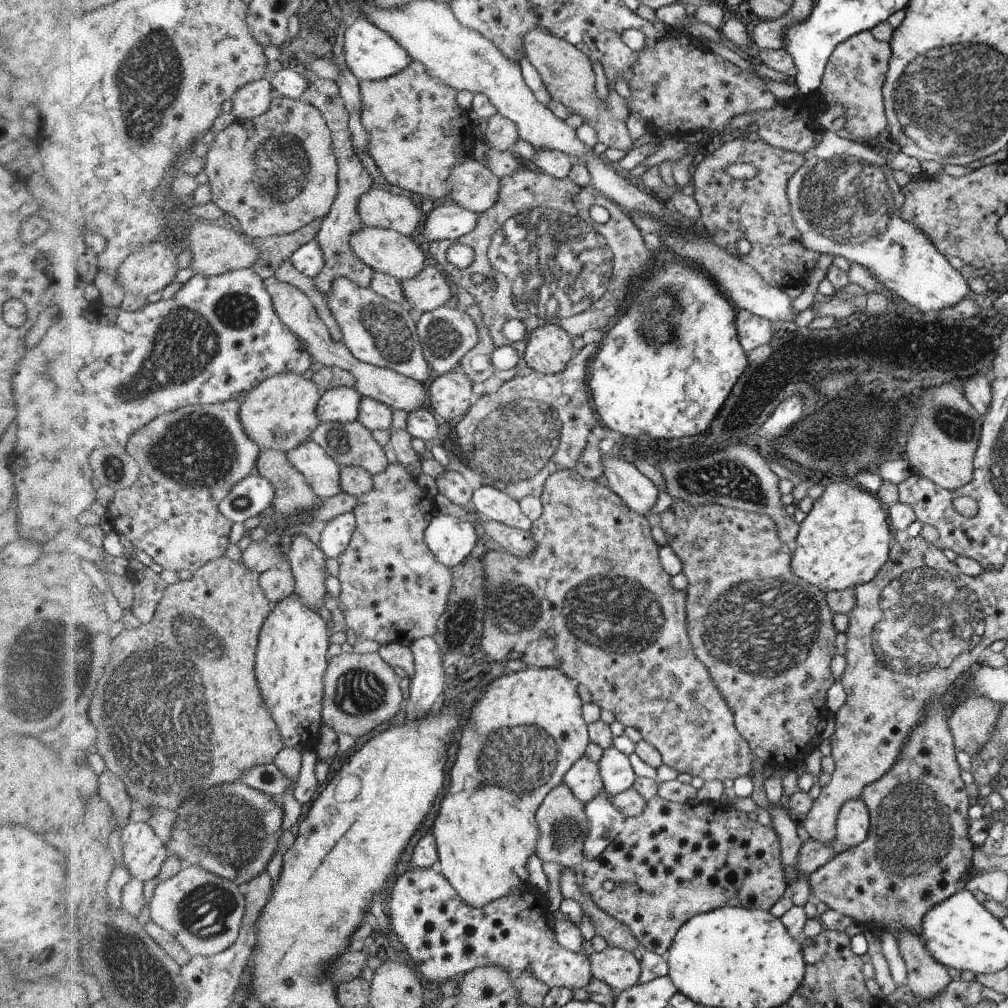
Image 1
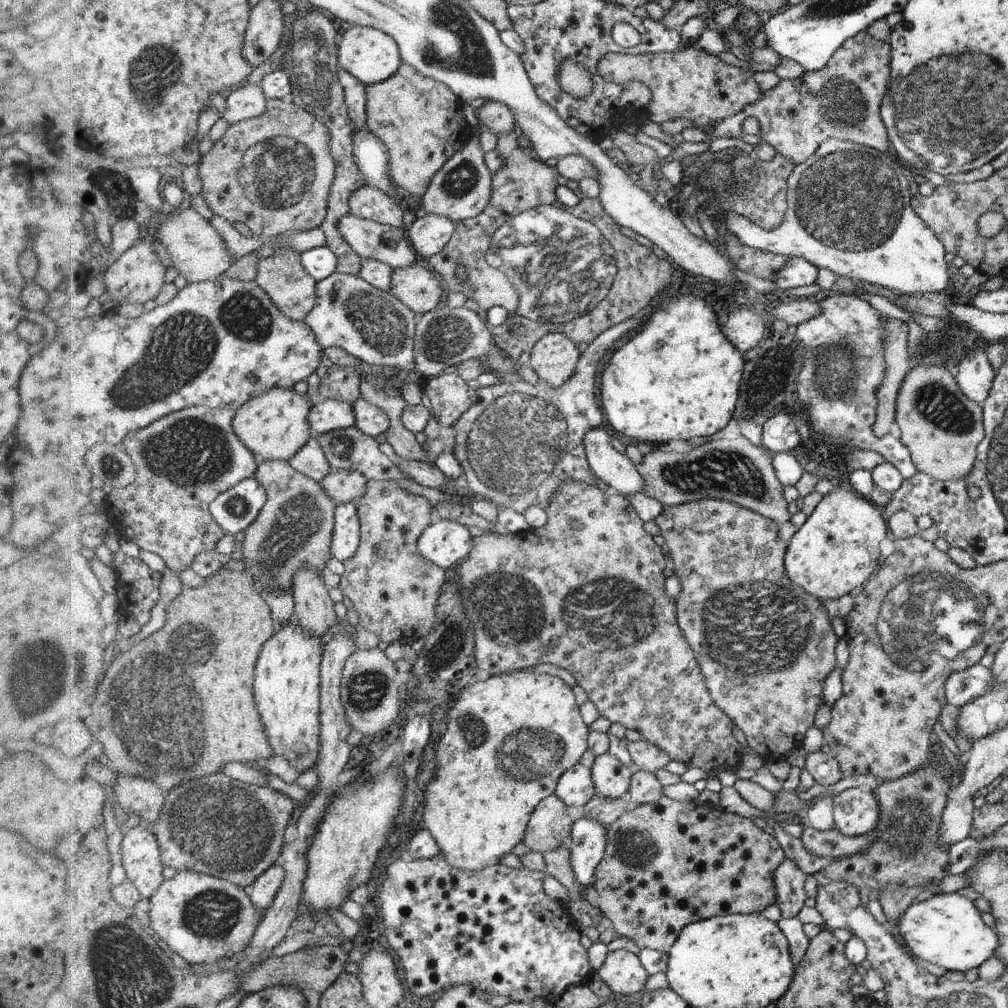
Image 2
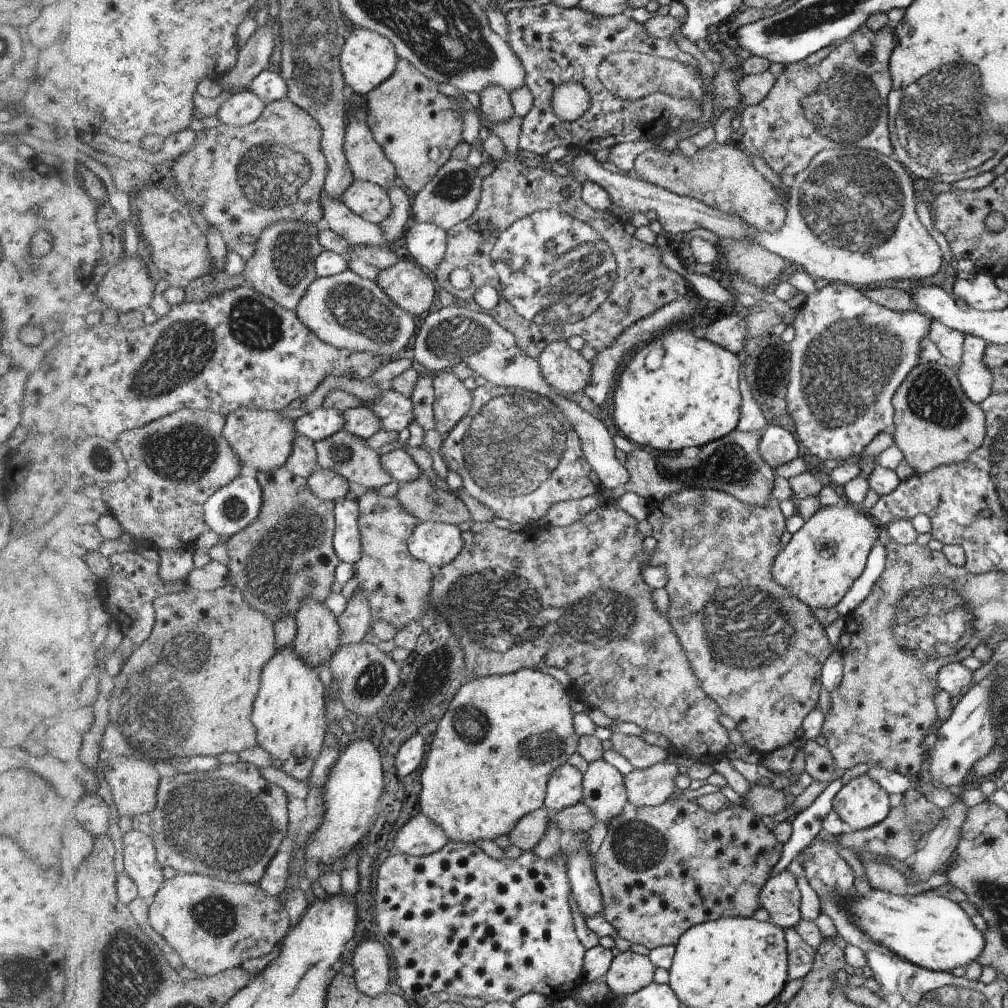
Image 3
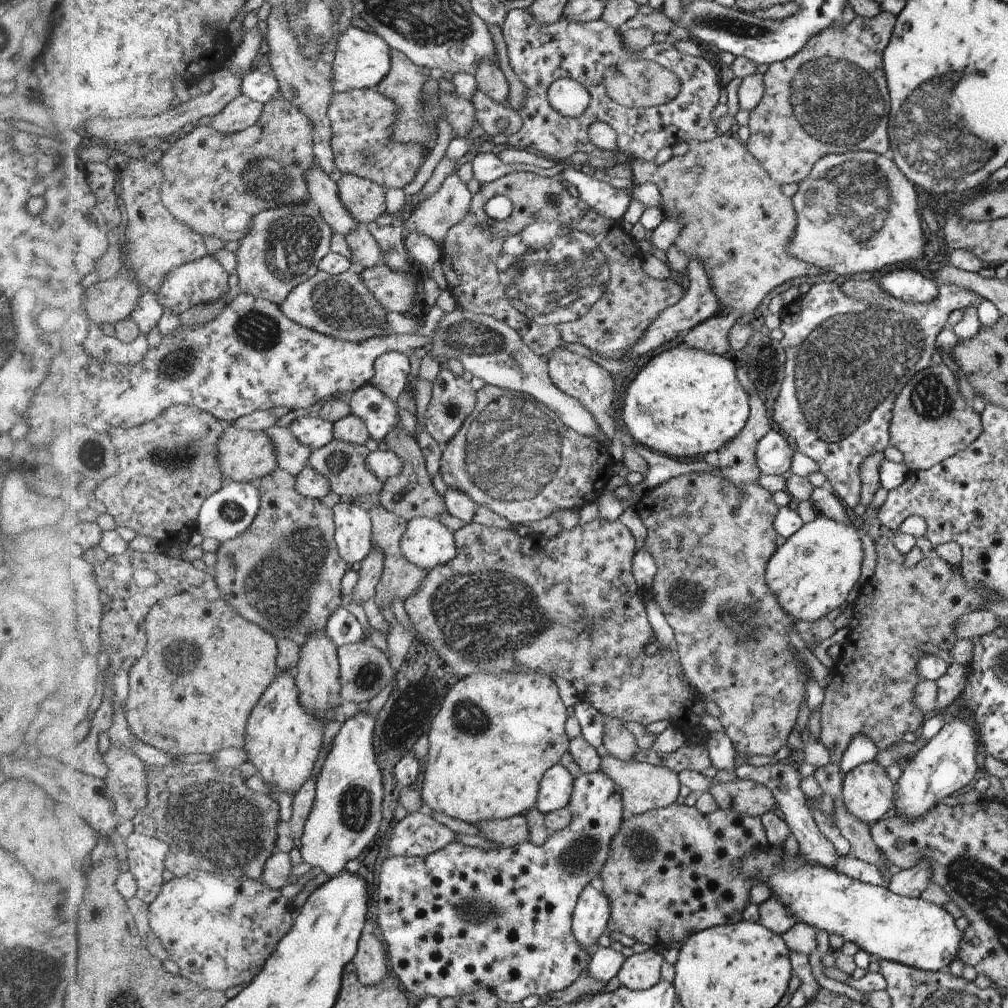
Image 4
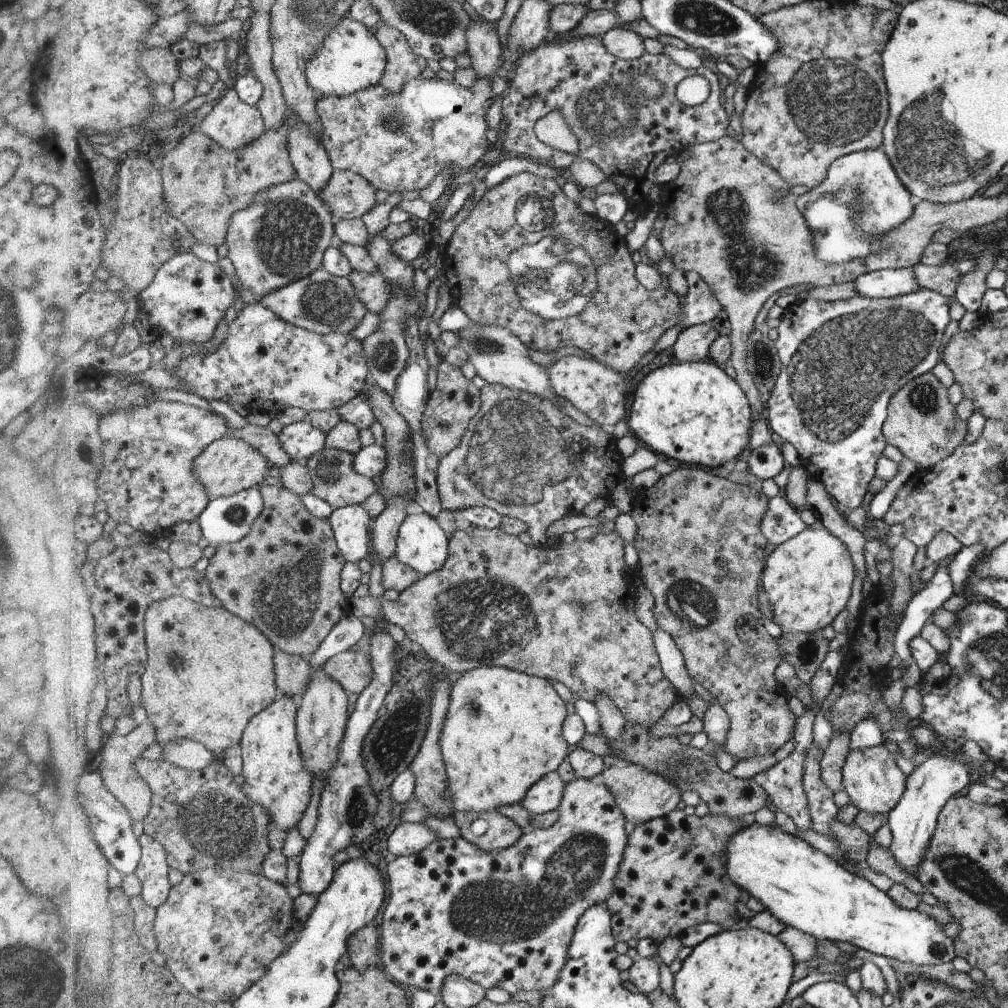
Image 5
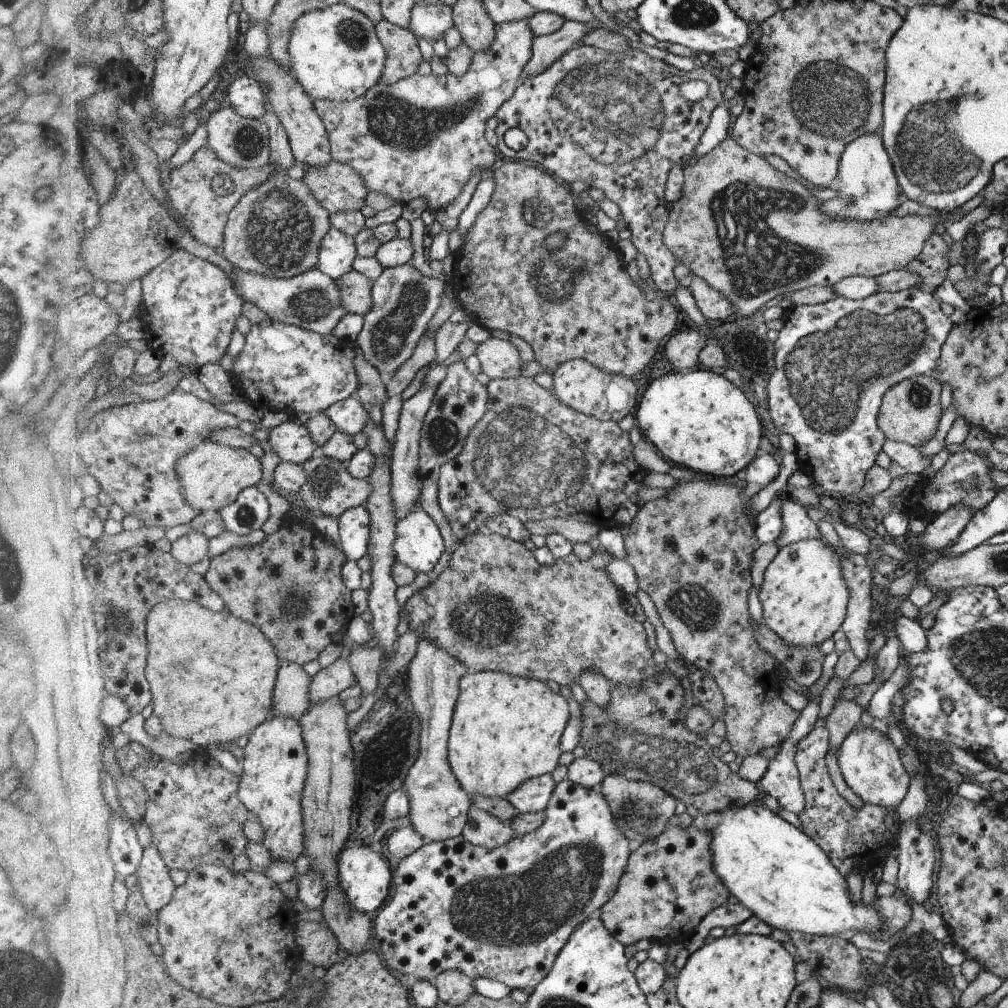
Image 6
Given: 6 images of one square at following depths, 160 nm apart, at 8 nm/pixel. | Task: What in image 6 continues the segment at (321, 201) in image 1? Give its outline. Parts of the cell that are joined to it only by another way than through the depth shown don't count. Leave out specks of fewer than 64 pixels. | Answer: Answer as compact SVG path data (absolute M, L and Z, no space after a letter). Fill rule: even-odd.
M206 144L200 148L193 158L181 167L172 170L171 183L167 185L171 204L176 212L183 216L189 230L204 244L213 249L225 246L225 232L229 223L229 216L241 202L242 197L263 185L280 166L272 165L271 162L261 169L241 169L234 165L228 165L217 154L216 151ZM218 174L232 174L238 186L238 192L232 196L218 196L212 188L212 182Z

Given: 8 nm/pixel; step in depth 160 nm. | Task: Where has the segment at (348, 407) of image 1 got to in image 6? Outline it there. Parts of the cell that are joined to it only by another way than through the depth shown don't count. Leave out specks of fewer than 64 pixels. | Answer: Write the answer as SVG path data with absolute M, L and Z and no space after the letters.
M290 420L271 429L269 444L281 460L304 465L319 451L307 425Z

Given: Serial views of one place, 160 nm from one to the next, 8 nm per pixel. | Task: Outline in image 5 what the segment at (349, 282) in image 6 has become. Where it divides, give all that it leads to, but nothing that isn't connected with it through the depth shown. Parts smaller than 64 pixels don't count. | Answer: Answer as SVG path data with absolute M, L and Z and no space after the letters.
M352 271L347 279L352 282L352 292L366 304L368 311L379 314L391 297L390 282L381 274L370 274L365 271Z

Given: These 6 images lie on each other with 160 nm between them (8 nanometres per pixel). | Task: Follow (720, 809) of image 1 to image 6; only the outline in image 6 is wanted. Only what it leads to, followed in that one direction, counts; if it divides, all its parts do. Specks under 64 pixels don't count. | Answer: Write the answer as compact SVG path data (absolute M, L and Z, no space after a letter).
M677 822L669 827L653 841L641 844L628 859L619 885L609 902L601 908L601 919L622 944L635 944L642 938L651 942L687 942L693 936L694 928L700 920L718 906L726 905L728 890L726 884L713 871L712 832L701 831L690 825L681 828Z

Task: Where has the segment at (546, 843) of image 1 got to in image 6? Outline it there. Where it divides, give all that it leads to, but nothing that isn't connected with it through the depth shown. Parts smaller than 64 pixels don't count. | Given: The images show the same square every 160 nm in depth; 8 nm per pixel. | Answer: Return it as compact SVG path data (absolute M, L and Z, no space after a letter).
M471 807L461 835L472 845L493 849L508 843L516 833L509 821L501 821L489 812Z

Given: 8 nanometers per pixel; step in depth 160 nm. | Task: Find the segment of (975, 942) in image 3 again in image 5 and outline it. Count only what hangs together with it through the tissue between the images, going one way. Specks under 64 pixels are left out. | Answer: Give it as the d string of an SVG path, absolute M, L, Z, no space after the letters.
M775 822L769 825L754 823L732 836L727 848L726 868L730 880L754 897L774 918L786 927L794 927L818 940L835 943L850 942L866 950L866 954L879 954L908 964L942 964L956 958L953 939L946 936L944 928L935 919L917 909L898 906L887 893L882 892L865 877L846 871L840 862L820 852L801 837L783 832Z

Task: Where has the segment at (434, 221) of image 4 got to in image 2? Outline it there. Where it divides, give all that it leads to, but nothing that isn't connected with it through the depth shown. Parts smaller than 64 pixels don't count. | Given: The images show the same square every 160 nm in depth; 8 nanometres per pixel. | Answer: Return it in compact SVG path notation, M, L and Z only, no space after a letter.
M480 131L472 135L463 148L455 152L430 179L427 189L420 196L421 207L428 215L448 217L458 224L464 219L478 216L486 208L492 194L493 173L486 166L479 134Z

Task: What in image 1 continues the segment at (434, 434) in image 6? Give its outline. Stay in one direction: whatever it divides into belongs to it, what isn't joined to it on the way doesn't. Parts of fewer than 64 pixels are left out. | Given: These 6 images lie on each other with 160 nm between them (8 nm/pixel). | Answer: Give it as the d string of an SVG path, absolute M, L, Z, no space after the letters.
M457 369L443 375L434 375L427 384L428 406L440 421L456 422L463 417L470 405L473 382Z

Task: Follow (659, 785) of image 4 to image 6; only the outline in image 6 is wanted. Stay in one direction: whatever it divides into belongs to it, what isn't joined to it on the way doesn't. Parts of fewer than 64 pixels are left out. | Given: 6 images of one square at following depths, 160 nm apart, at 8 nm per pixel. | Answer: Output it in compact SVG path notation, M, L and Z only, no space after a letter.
M606 775L602 780L601 793L605 796L611 811L613 820L622 834L642 844L657 839L668 827L668 820L676 814L676 799L670 793L666 794L664 788L646 781L628 780L622 775Z

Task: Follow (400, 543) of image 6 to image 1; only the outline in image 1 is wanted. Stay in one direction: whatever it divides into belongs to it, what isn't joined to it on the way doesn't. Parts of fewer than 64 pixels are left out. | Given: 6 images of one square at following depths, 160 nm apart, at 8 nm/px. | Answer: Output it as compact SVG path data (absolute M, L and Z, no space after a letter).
M439 513L425 531L425 541L442 564L453 569L462 563L476 546L475 526L468 520Z

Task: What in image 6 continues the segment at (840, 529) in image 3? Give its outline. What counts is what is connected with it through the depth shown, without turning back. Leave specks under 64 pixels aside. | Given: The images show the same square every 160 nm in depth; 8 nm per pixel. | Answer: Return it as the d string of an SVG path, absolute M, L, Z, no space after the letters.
M810 539L790 543L779 549L766 567L759 587L764 625L787 645L820 646L832 635L848 614L849 587L845 583L840 558L824 540Z

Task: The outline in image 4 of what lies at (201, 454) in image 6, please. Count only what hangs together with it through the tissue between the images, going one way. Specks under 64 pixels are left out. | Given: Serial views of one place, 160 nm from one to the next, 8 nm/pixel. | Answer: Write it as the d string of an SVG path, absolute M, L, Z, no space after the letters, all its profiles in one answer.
M231 426L226 429L221 438L220 460L226 484L259 481L280 467L277 446L273 443L273 438L269 436L268 432L238 430L238 428Z

